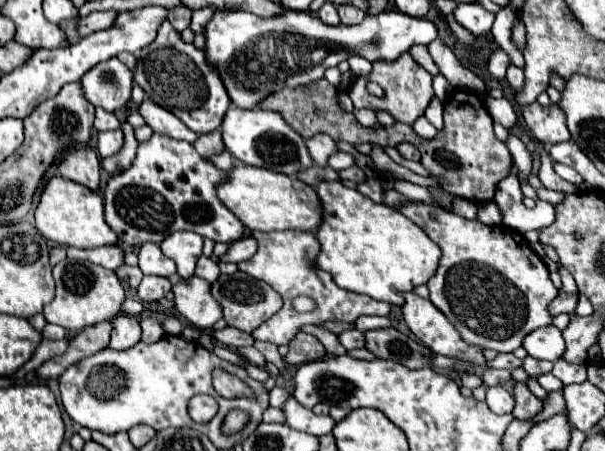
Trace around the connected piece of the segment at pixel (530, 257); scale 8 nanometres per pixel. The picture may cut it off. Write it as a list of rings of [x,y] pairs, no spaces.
[[[414,201],[402,205],[398,211],[410,221],[414,221],[418,227],[422,227],[424,233],[432,237],[434,243],[438,243],[438,247],[442,249],[438,271],[436,275],[432,275],[432,279],[428,279],[426,287],[430,291],[430,301],[434,303],[434,307],[438,307],[446,315],[446,319],[456,327],[456,331],[468,345],[476,345],[480,349],[494,349],[500,353],[512,353],[522,345],[522,339],[528,333],[552,323],[548,303],[558,295],[558,289],[550,281],[550,273],[542,259],[530,249],[530,245],[520,233],[510,231],[504,225],[490,227],[484,223],[474,223],[450,211]]]

